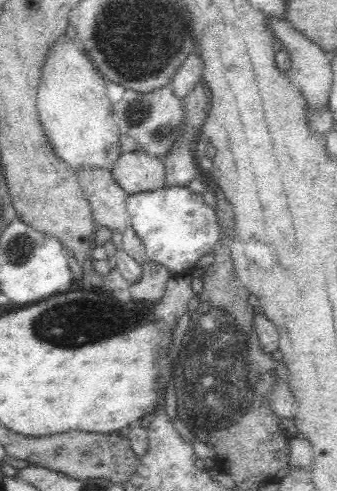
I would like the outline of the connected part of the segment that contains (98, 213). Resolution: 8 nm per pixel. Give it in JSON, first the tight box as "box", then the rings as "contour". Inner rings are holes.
{"box":[76,167,131,235],"contour":[[[86,167],[76,172],[96,226],[123,235],[131,227],[126,205],[129,195],[114,181],[111,170]]]}

